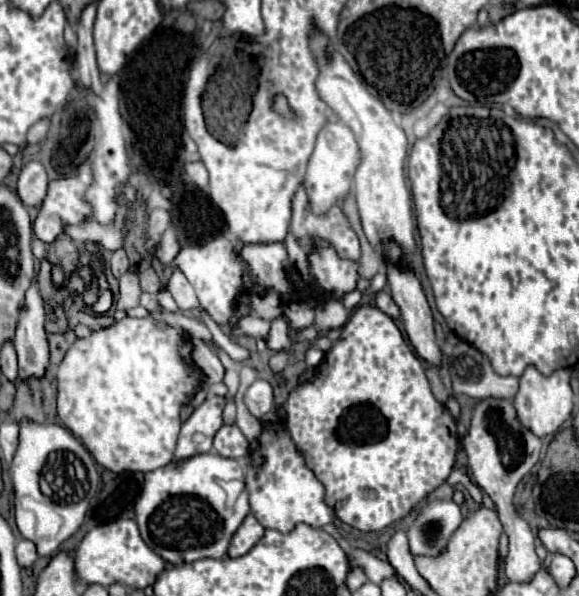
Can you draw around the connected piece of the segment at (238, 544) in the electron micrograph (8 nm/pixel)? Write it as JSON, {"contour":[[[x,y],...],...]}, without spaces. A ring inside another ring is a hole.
{"contour":[[[247,514],[247,518],[243,520],[243,524],[239,526],[239,530],[233,534],[227,554],[231,558],[247,554],[261,540],[263,532],[265,532],[265,528],[257,522],[257,518],[253,514]]]}

